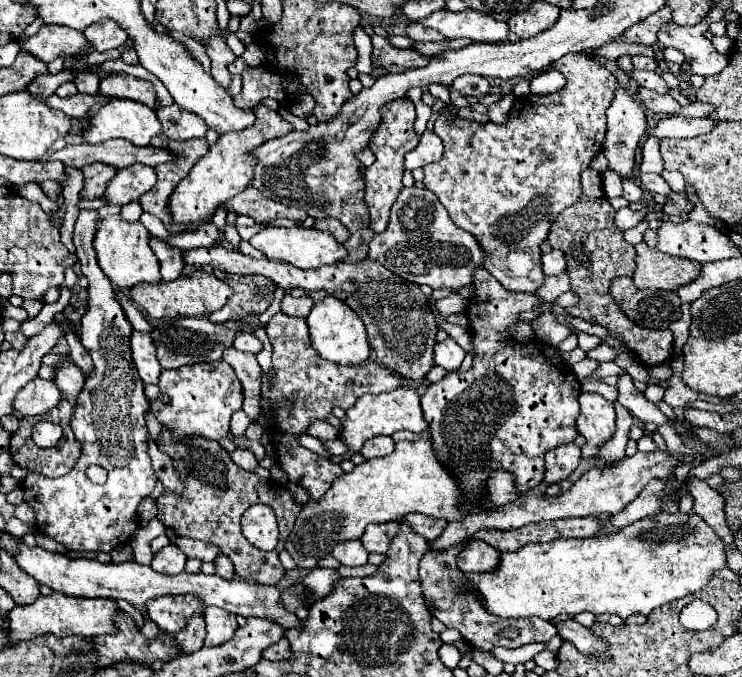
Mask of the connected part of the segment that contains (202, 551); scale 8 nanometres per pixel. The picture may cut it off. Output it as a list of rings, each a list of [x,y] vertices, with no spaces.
[[[177,537],[173,539],[173,543],[191,559],[199,559],[199,561],[213,561],[221,551],[217,551],[213,545],[195,541],[195,539],[187,539],[187,537]]]

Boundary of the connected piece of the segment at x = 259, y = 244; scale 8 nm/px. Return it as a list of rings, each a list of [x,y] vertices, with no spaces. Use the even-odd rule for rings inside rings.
[[[295,225],[291,229],[283,229],[283,227],[263,227],[257,235],[253,235],[249,239],[249,243],[259,249],[265,257],[269,259],[281,259],[287,261],[299,269],[317,269],[323,265],[331,265],[341,261],[347,251],[341,243],[337,243],[329,233],[325,231],[317,231],[317,229],[303,229],[301,225]]]

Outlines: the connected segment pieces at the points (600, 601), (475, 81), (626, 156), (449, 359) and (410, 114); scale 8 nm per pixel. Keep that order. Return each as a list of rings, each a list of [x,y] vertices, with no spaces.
[[[659,513],[645,517],[619,533],[607,533],[591,539],[555,539],[549,543],[531,543],[515,553],[501,553],[497,569],[489,573],[465,573],[465,587],[479,595],[483,609],[501,619],[541,617],[545,621],[557,615],[577,615],[589,611],[593,615],[617,613],[627,619],[633,613],[649,615],[655,607],[701,591],[715,569],[725,567],[725,543],[699,517],[685,513]]]
[[[463,75],[463,77],[457,77],[451,87],[455,91],[459,91],[463,97],[471,97],[471,95],[479,95],[481,91],[489,91],[489,83],[481,75]]]
[[[617,89],[615,99],[611,107],[607,109],[607,135],[603,143],[603,155],[609,161],[609,169],[617,173],[621,179],[631,177],[631,171],[635,165],[635,149],[645,131],[647,131],[647,119],[645,119],[645,111],[641,109],[639,101],[633,95],[629,95],[625,89]]]
[[[445,339],[443,343],[435,345],[433,361],[435,361],[435,365],[443,367],[445,371],[457,371],[461,367],[463,359],[465,359],[465,351],[453,339]]]
[[[399,99],[399,101],[387,103],[381,109],[381,115],[383,115],[383,123],[369,143],[369,149],[375,153],[377,161],[365,169],[365,185],[367,185],[365,201],[367,201],[369,211],[371,211],[371,227],[375,233],[385,231],[387,221],[389,221],[389,209],[391,209],[393,201],[397,199],[399,189],[403,187],[401,177],[405,171],[405,167],[403,167],[405,153],[409,153],[411,149],[415,149],[419,145],[419,135],[413,129],[415,107],[409,99]]]

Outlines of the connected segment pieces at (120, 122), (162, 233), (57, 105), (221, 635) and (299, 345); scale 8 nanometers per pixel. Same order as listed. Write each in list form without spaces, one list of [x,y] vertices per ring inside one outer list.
[[[113,99],[109,101],[107,105],[103,105],[91,119],[89,119],[89,125],[79,129],[79,135],[85,143],[101,143],[101,141],[107,141],[107,139],[127,139],[131,141],[133,145],[137,147],[145,147],[149,145],[149,141],[161,133],[161,123],[157,121],[155,117],[155,111],[137,103],[137,101],[131,101],[131,99]]]
[[[143,213],[143,215],[141,215],[141,223],[143,223],[145,229],[147,229],[151,235],[155,235],[155,237],[159,237],[159,239],[167,239],[167,237],[169,237],[165,225],[163,225],[155,215]]]
[[[77,93],[77,95],[73,95],[73,97],[65,97],[65,99],[53,95],[53,97],[47,97],[45,103],[47,103],[49,107],[53,107],[53,109],[63,111],[65,115],[69,115],[69,117],[73,117],[73,119],[81,119],[81,117],[87,115],[95,105],[101,105],[101,103],[105,103],[105,101],[109,101],[109,99],[111,99],[111,97],[105,97],[105,95],[101,95],[101,93],[97,93],[95,97],[93,97],[93,95],[85,95],[85,93]]]
[[[207,607],[205,609],[205,621],[207,621],[207,639],[205,645],[215,647],[229,641],[237,629],[235,613],[225,613],[225,609]]]
[[[277,313],[269,319],[265,331],[273,347],[275,379],[273,383],[263,381],[261,407],[275,411],[271,429],[275,431],[273,447],[277,463],[289,475],[289,481],[295,481],[305,489],[309,489],[311,499],[321,499],[325,491],[331,487],[331,483],[343,475],[343,471],[339,465],[333,465],[325,457],[301,447],[297,443],[297,437],[303,435],[315,419],[325,419],[333,407],[341,407],[347,411],[365,393],[379,395],[385,391],[395,391],[401,385],[401,377],[385,367],[379,367],[371,359],[353,367],[341,367],[321,359],[309,343],[309,329],[305,319],[301,317],[289,317],[285,313]]]

